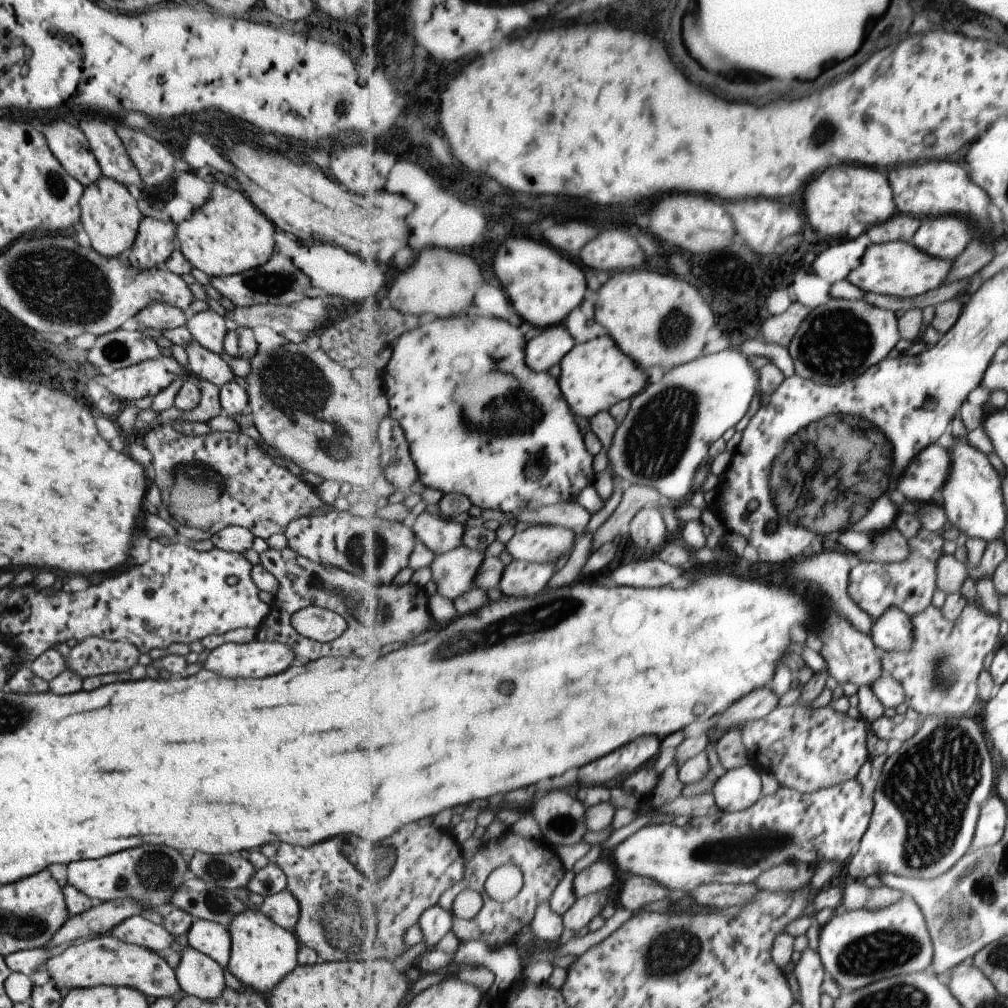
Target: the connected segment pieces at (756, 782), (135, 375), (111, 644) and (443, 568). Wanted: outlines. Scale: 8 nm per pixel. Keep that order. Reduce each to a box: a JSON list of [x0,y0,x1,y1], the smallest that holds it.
[[712,764,764,813],[93,355,188,402],[64,637,138,679],[430,545,485,601]]

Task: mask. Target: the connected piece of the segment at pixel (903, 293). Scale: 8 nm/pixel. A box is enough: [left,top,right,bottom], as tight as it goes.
[848,241,953,298]

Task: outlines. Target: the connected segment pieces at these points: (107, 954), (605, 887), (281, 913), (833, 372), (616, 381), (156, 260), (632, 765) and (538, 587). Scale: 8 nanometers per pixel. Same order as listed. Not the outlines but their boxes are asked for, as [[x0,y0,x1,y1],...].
[[45,934,180,998],[573,860,622,898],[258,888,300,931],[787,299,900,384],[560,335,649,420],[128,217,176,269],[579,736,661,786],[499,559,553,597]]

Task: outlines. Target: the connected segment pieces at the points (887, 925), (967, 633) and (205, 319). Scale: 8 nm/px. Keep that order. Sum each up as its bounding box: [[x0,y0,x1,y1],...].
[[819,896,935,992],[883,602,1001,717],[185,309,226,353]]

